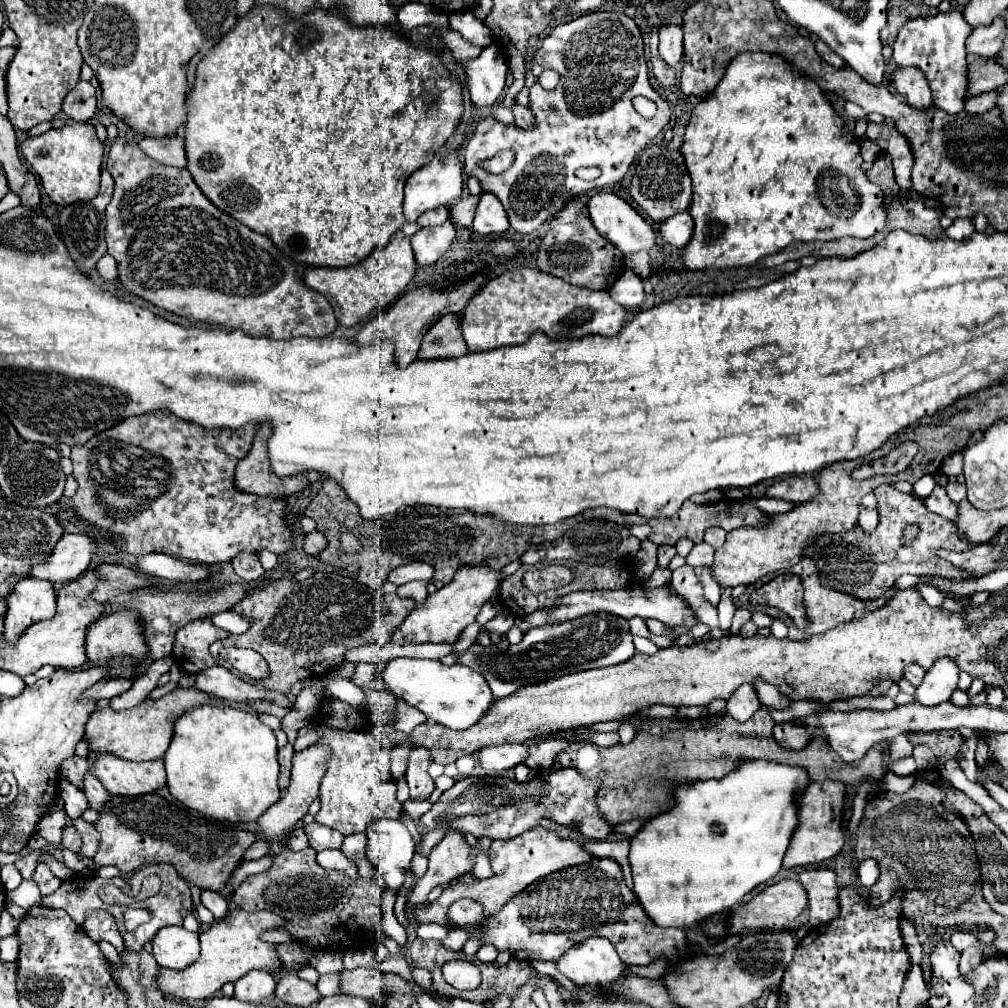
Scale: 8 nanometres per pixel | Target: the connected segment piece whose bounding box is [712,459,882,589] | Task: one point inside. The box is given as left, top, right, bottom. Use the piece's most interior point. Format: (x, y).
(749, 553)

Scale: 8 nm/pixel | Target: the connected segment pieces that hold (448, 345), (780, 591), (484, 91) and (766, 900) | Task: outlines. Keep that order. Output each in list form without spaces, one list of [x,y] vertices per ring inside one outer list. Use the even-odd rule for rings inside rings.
[[[444,315],[422,339],[418,359],[456,359],[468,353],[456,315]]]
[[[782,574],[764,584],[750,595],[752,605],[768,605],[788,613],[798,627],[806,625],[802,603],[802,581],[796,574]]]
[[[496,43],[490,45],[480,57],[468,61],[464,67],[468,73],[472,103],[478,107],[492,107],[502,95],[508,73],[500,47],[496,47]]]
[[[782,879],[774,885],[768,885],[764,891],[754,895],[750,901],[742,903],[734,909],[728,933],[754,933],[754,931],[770,931],[780,927],[790,927],[794,919],[806,909],[806,891],[796,879]]]

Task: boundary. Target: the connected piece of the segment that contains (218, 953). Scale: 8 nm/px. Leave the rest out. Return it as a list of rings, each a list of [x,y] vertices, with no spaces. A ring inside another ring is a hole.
[[[242,909],[230,911],[224,919],[216,921],[214,925],[210,925],[206,931],[200,933],[200,957],[192,965],[180,971],[164,967],[158,969],[156,975],[158,991],[162,991],[164,995],[172,995],[176,999],[210,999],[220,991],[220,987],[226,981],[238,981],[252,969],[278,971],[280,959],[276,947],[270,943],[262,943],[258,935],[266,929],[280,927],[282,923],[284,919],[280,919],[272,911],[256,911],[256,913],[248,913]]]

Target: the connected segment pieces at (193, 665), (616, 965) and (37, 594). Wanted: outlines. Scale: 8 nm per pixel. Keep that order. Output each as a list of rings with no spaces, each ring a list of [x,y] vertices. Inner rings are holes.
[[[196,619],[178,629],[176,645],[174,645],[174,659],[184,667],[188,673],[198,673],[212,665],[218,665],[216,659],[210,655],[212,641],[226,639],[230,633],[210,623],[210,619]]]
[[[590,937],[570,947],[556,963],[556,967],[572,983],[608,985],[624,973],[626,963],[622,963],[622,959],[618,957],[616,949],[608,939]]]
[[[22,579],[6,599],[8,609],[4,615],[4,639],[16,643],[20,631],[26,631],[30,623],[48,619],[56,611],[56,593],[50,581]]]

